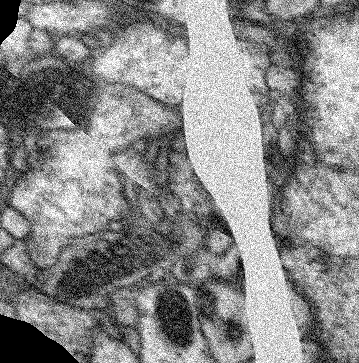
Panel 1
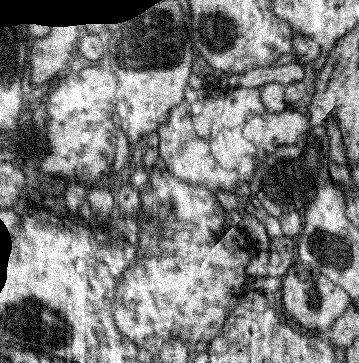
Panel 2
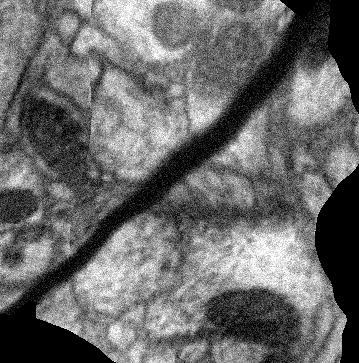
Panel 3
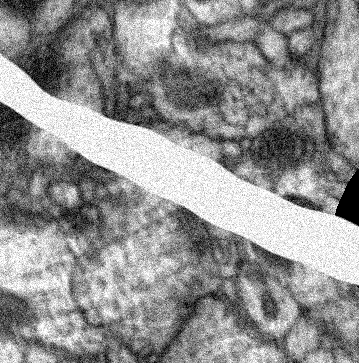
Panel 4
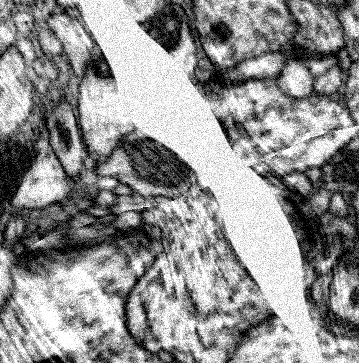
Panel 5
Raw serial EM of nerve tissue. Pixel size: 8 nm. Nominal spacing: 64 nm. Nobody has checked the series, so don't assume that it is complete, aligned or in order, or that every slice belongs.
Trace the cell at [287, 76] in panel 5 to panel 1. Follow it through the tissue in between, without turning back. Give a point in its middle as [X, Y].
[14, 223]

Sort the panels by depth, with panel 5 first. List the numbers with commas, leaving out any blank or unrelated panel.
5, 4, 2, 3, 1

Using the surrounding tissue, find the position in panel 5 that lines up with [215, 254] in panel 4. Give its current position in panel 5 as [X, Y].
[316, 252]

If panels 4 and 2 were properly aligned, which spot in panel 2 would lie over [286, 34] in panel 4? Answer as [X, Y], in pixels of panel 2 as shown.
[285, 85]

